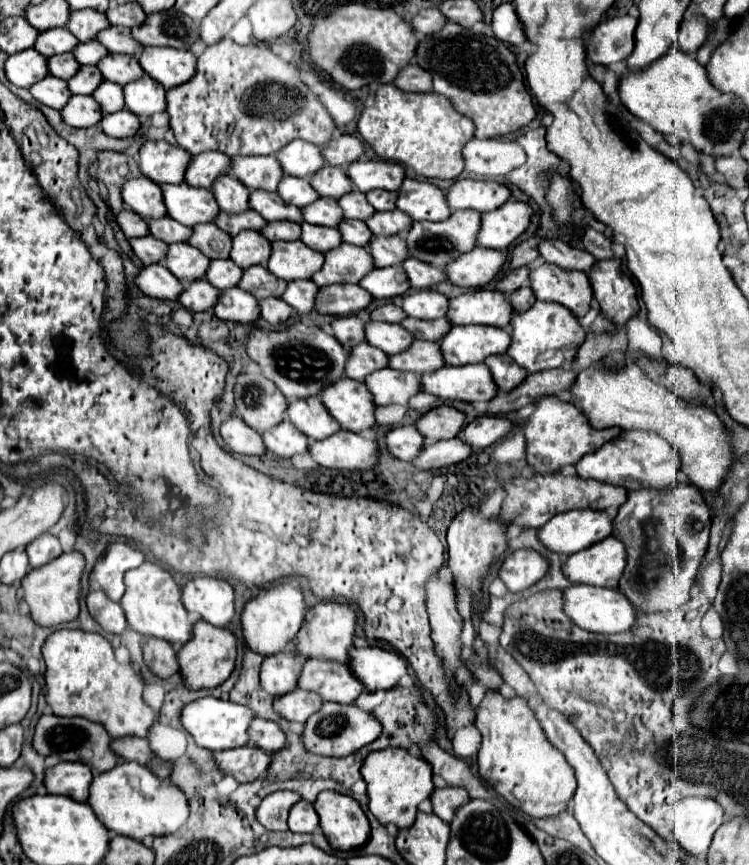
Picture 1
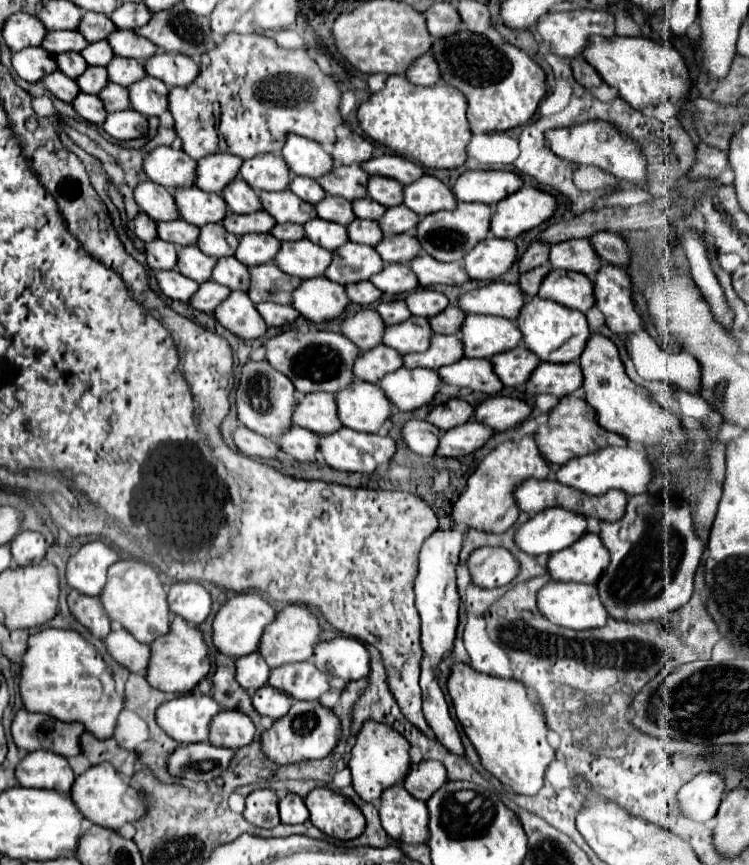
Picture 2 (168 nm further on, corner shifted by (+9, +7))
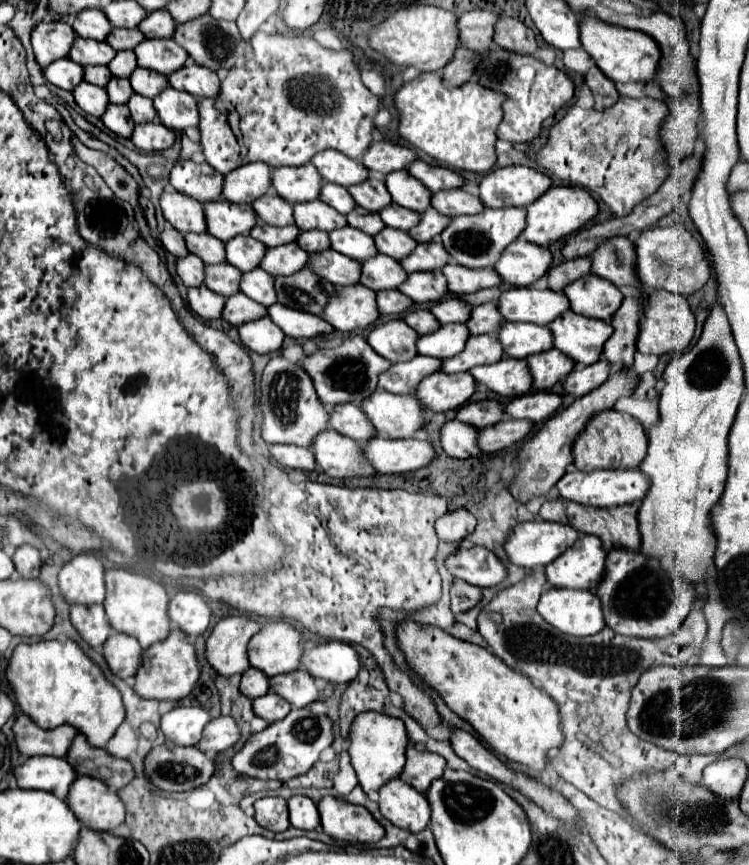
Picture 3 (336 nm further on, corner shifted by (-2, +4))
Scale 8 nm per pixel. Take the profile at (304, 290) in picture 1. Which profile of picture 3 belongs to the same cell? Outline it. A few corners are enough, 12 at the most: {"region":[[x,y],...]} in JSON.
{"region":[[339,287],[323,319],[351,333],[379,317],[375,291]]}

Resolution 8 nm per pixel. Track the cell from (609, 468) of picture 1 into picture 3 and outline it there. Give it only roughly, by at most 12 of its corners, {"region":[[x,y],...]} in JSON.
{"region":[[639,469],[571,471],[561,497],[617,507],[639,501],[649,477]]}

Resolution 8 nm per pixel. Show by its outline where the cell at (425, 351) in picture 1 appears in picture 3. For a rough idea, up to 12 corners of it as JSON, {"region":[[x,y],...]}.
{"region":[[471,335],[465,349],[441,361],[443,373],[461,373],[503,357],[491,335]]}

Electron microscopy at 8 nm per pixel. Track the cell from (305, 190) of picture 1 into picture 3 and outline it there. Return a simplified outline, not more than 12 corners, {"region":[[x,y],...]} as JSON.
{"region":[[323,183],[319,199],[343,215],[355,209],[347,189]]}

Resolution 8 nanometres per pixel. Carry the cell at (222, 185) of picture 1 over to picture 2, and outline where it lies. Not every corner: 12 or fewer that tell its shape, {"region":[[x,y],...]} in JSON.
{"region":[[242,178],[230,182],[222,196],[236,214],[264,210],[256,190]]}

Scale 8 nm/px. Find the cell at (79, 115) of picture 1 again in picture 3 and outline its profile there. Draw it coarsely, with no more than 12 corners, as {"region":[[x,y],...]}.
{"region":[[109,103],[101,121],[113,133],[131,137],[125,105]]}

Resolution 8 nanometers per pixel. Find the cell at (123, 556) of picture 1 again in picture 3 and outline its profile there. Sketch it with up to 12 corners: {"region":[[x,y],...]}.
{"region":[[75,555],[59,573],[69,603],[105,597],[105,563]]}

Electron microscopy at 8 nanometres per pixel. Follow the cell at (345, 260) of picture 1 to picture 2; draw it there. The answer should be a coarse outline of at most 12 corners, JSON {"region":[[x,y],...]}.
{"region":[[372,246],[334,250],[324,276],[338,284],[370,280],[384,262]]}

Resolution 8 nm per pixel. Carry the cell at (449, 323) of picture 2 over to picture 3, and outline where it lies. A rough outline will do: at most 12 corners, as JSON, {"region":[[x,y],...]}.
{"region":[[495,303],[473,307],[469,335],[495,333],[501,325]]}

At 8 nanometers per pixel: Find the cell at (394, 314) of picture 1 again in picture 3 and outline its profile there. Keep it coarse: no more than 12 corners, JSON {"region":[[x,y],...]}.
{"region":[[415,309],[403,319],[419,335],[439,329],[433,313]]}

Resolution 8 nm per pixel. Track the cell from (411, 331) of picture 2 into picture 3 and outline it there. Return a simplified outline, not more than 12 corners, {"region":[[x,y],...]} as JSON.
{"region":[[447,323],[417,339],[417,353],[453,357],[469,333]]}

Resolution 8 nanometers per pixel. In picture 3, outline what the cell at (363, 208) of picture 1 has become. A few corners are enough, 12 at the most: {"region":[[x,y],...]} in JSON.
{"region":[[395,203],[381,209],[379,215],[387,227],[411,229],[419,213]]}

